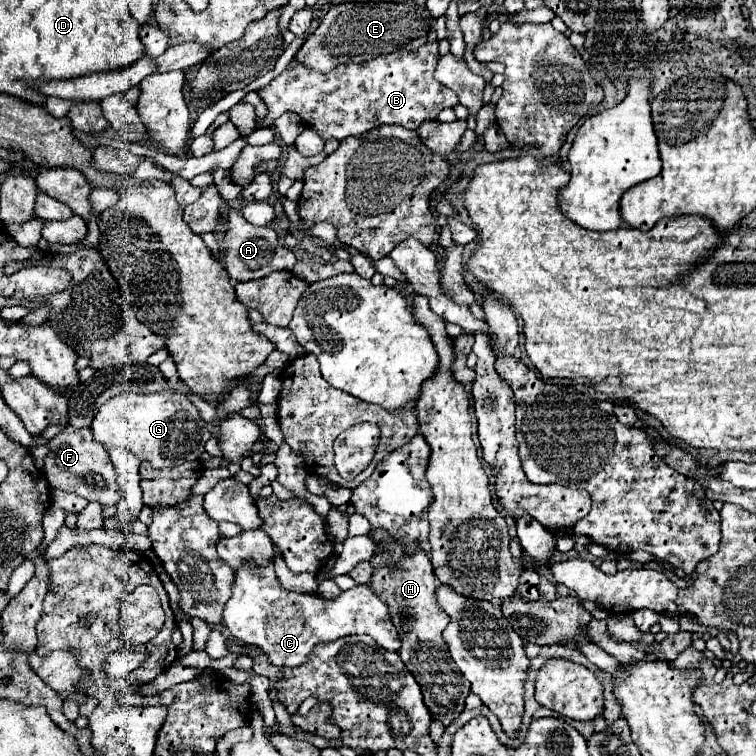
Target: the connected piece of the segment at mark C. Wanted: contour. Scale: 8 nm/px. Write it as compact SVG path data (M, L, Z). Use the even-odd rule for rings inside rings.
M273 560L263 566L243 562L235 570L231 598L225 604L221 624L239 640L257 644L275 666L295 668L311 656L313 648L349 634L369 634L381 648L399 650L399 632L389 618L387 606L371 592L367 584L345 590L335 600L325 600L319 594L297 594L283 588L275 576Z

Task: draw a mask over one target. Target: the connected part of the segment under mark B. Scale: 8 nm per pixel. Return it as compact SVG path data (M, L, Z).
M431 42L415 52L397 50L365 64L337 66L327 74L291 62L283 74L259 90L259 96L267 106L267 114L259 126L267 128L281 114L295 112L313 126L323 140L359 136L379 124L399 124L415 130L423 120L437 118L443 108L459 104L455 92L443 88L443 84L433 78L437 58L437 42Z

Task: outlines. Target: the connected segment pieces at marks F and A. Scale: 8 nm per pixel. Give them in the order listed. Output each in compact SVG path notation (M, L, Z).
M71 424L47 442L49 454L45 456L45 476L51 488L61 488L65 492L75 492L87 500L97 500L103 506L117 504L121 500L121 488L117 482L115 466L109 460L107 450L93 442L89 428L73 428Z
M229 208L227 226L229 226L229 230L225 232L221 250L225 256L225 268L233 282L247 282L253 278L263 278L275 270L291 270L295 266L295 262L297 262L295 254L279 242L277 234L271 226L253 226L235 208Z

